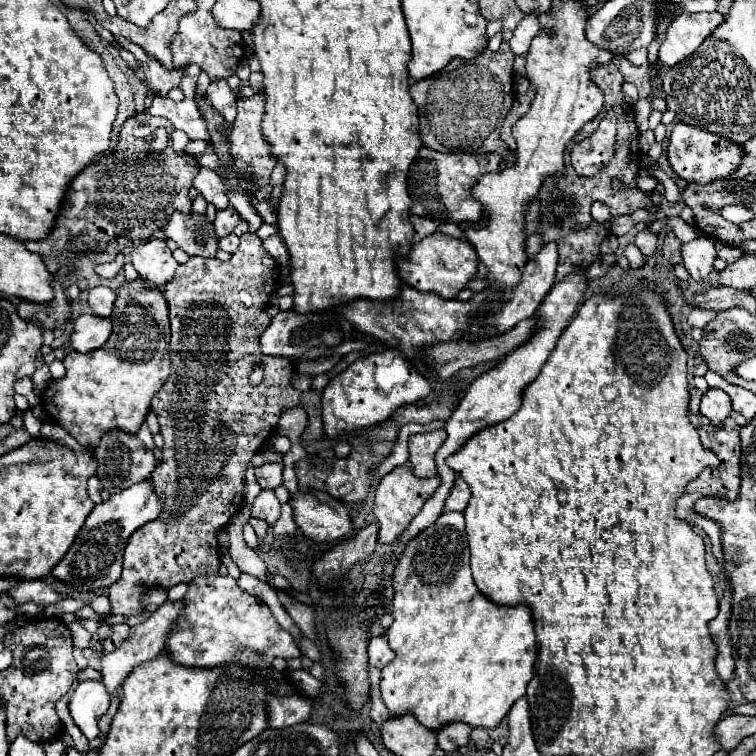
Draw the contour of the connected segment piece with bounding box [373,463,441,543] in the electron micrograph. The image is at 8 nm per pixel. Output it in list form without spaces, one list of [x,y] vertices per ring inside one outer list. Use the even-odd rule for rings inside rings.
[[[409,463],[389,471],[379,481],[375,489],[375,503],[373,503],[373,517],[379,523],[379,543],[393,543],[409,527],[413,517],[423,509],[425,501],[435,493],[439,485],[441,485],[439,477],[429,477],[429,479],[415,477]]]

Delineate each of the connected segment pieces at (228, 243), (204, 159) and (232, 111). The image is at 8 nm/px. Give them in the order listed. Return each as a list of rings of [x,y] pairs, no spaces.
[[[231,233],[231,235],[219,239],[219,249],[227,251],[227,253],[235,253],[237,247],[239,247],[239,237],[237,237],[235,233]]]
[[[209,147],[209,149],[207,149],[207,153],[199,157],[199,163],[201,163],[201,167],[213,169],[213,171],[217,171],[217,173],[223,177],[223,169],[221,169],[221,165],[219,165],[217,155],[213,155],[213,147]]]
[[[227,79],[211,81],[205,95],[211,101],[211,105],[225,117],[225,121],[233,123],[233,119],[237,115],[237,97],[235,97],[233,89],[227,85]]]

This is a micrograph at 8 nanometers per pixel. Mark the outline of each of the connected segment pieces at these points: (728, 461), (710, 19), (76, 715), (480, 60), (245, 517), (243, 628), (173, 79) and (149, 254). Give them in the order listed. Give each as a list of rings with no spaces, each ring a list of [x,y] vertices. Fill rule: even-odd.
[[[689,415],[691,423],[697,427],[699,435],[701,435],[701,443],[715,451],[715,455],[721,459],[721,465],[709,470],[705,470],[705,473],[701,473],[697,479],[693,479],[687,489],[685,489],[685,495],[691,495],[691,503],[695,503],[697,499],[705,496],[714,496],[726,498],[728,501],[734,501],[739,493],[741,483],[741,441],[740,441],[740,426],[729,417],[725,423],[723,423],[723,429],[717,429],[711,421],[707,421],[707,417],[703,415]]]
[[[683,13],[673,17],[667,33],[659,37],[659,65],[673,67],[689,57],[701,45],[701,41],[711,35],[711,29],[715,29],[721,21],[721,13]]]
[[[103,679],[83,681],[75,687],[69,700],[69,710],[74,723],[89,739],[99,734],[99,720],[111,705],[111,695],[107,693]]]
[[[501,43],[499,51],[495,53],[485,49],[475,59],[453,59],[439,73],[433,73],[431,77],[415,81],[411,85],[411,97],[419,109],[419,129],[421,129],[423,145],[433,151],[443,151],[443,153],[491,153],[495,151],[503,155],[507,151],[507,145],[499,139],[499,129],[515,97],[513,59],[515,55],[511,53],[509,45]]]
[[[243,505],[241,511],[229,521],[227,525],[227,531],[229,531],[229,553],[233,557],[233,561],[237,563],[237,567],[243,571],[243,573],[249,573],[249,575],[255,575],[259,577],[261,581],[265,579],[265,563],[263,559],[257,555],[257,551],[249,549],[243,535],[241,535],[241,529],[243,525],[249,521],[251,513],[249,513],[249,507]]]
[[[231,575],[195,577],[185,599],[187,607],[165,641],[165,649],[175,663],[191,667],[217,667],[223,663],[259,667],[271,663],[273,657],[301,657],[297,643],[279,627],[269,607],[259,597],[241,591]]]
[[[151,57],[149,63],[141,65],[139,69],[135,69],[135,75],[139,79],[143,79],[155,95],[159,97],[167,97],[167,93],[173,89],[173,87],[179,87],[179,79],[181,79],[181,73],[179,71],[167,71],[157,59]]]
[[[151,237],[137,245],[131,253],[131,263],[135,265],[137,273],[153,287],[161,287],[167,281],[171,281],[179,265],[173,259],[167,243],[157,237]]]

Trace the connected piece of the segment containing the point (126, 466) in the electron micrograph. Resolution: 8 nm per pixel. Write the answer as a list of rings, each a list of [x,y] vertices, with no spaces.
[[[121,429],[107,431],[101,437],[99,445],[95,447],[93,457],[99,463],[97,477],[103,481],[103,489],[107,489],[109,493],[117,493],[121,489],[131,487],[133,483],[149,479],[151,473],[153,473],[153,469],[157,467],[157,459],[153,455],[153,451],[147,449],[137,435],[133,435],[133,433],[121,433]]]

